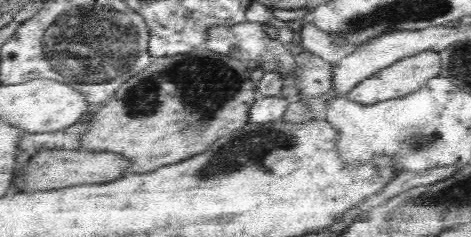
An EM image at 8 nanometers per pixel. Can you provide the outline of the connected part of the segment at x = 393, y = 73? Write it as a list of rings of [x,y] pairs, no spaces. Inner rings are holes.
[[[420,50],[416,54],[405,55],[404,58],[398,58],[390,64],[384,66],[380,70],[376,70],[374,74],[370,74],[368,78],[360,80],[356,86],[352,86],[348,90],[347,95],[356,102],[372,103],[380,102],[380,100],[388,98],[398,98],[405,94],[410,94],[414,90],[420,90],[431,78],[441,74],[443,62],[438,50]]]

